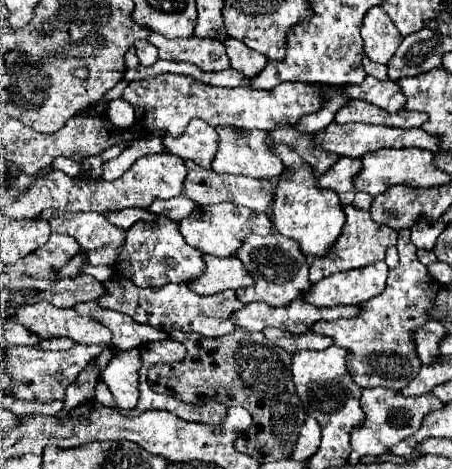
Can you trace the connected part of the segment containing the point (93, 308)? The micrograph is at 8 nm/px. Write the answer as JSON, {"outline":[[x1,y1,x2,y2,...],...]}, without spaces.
{"outline":[[96,301,76,303,72,309,78,315,92,317,92,319,100,321,102,325,106,325,114,335,112,337,112,345,116,345,116,351,134,349,134,347,140,347,144,343,152,343,156,339,164,339,166,337,164,331,152,329,150,325,140,325,140,323,132,321,132,317,128,317,128,315,102,309]]}

